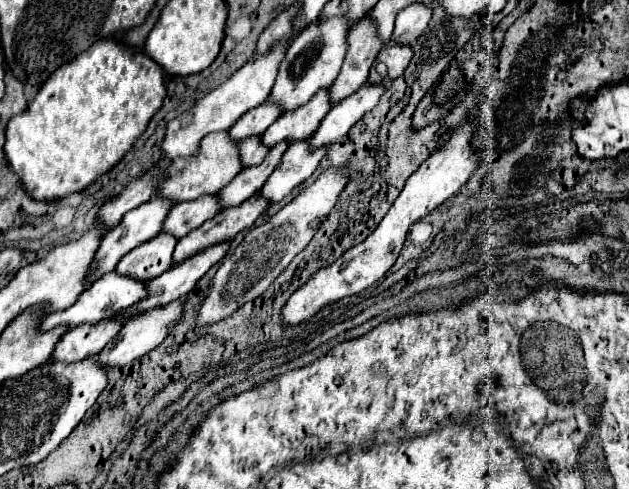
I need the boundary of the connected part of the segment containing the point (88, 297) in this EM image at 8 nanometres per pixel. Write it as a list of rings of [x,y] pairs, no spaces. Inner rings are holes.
[[[106,274],[106,278],[100,278],[98,282],[94,282],[94,286],[90,286],[90,290],[84,290],[80,294],[80,298],[66,310],[58,310],[58,314],[50,314],[50,318],[46,318],[40,326],[38,332],[50,332],[58,326],[66,326],[68,330],[78,328],[82,324],[96,324],[100,320],[106,320],[110,316],[114,316],[120,308],[132,306],[134,302],[142,300],[146,296],[146,286],[138,286],[138,282],[130,282],[130,278],[118,278],[118,274]]]

